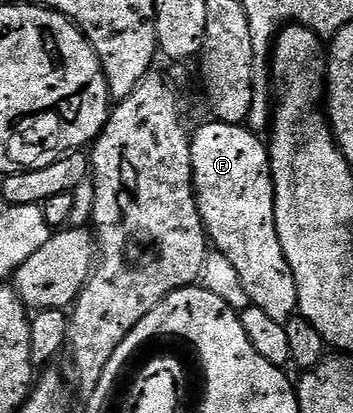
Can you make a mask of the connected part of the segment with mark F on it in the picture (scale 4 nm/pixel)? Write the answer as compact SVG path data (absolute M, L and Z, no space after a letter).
M218 121L203 123L194 128L191 135L191 177L195 185L197 214L203 218L203 227L214 250L233 261L233 267L245 285L248 300L254 306L265 309L269 317L286 324L299 309L297 281L291 272L289 261L281 249L277 237L275 220L275 181L271 172L271 152L268 144L263 143L250 131L247 125L227 124Z

